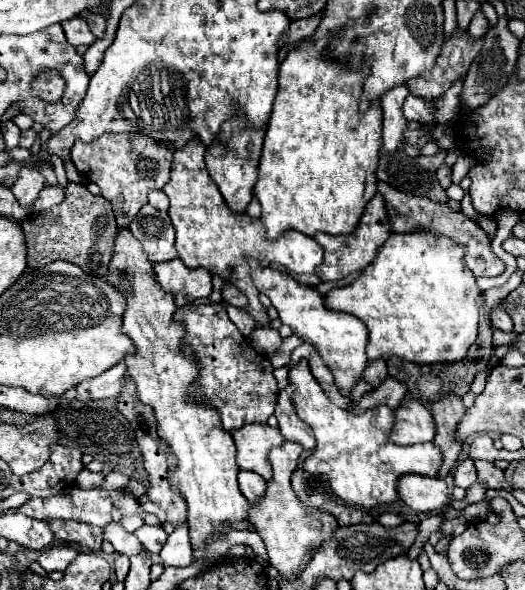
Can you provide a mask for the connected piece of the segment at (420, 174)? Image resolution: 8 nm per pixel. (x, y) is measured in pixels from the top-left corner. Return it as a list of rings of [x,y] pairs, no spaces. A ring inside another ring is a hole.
[[[399,146],[395,152],[381,152],[375,174],[379,180],[391,184],[393,188],[445,204],[447,194],[439,186],[436,176],[436,171],[444,163],[445,157],[446,150],[441,149],[433,156],[409,158],[403,146]]]

